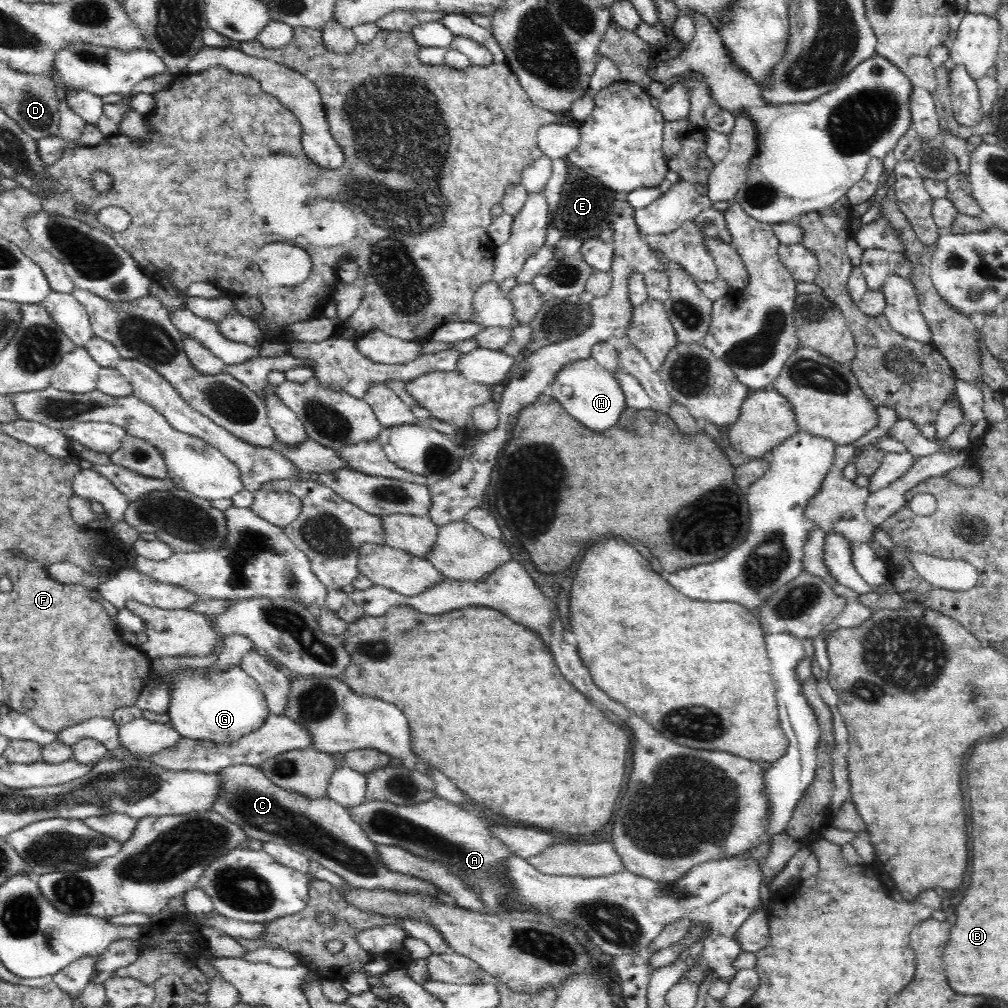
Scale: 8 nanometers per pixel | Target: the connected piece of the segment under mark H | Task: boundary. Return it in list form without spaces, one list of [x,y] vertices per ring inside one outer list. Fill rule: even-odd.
[[[592,356],[562,366],[550,386],[549,393],[578,422],[596,432],[604,432],[616,426],[622,412],[628,408],[626,396],[616,379],[616,374],[608,372]]]

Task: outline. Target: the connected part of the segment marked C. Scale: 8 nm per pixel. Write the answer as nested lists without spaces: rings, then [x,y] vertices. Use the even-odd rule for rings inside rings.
[[[249,765],[232,766],[218,774],[221,774],[221,792],[218,793],[212,812],[222,814],[229,822],[238,824],[246,831],[248,838],[284,843],[305,854],[311,861],[318,861],[324,868],[342,876],[352,888],[427,894],[438,904],[457,906],[456,900],[432,882],[386,867],[376,851],[376,843],[352,820],[349,810],[331,798],[310,798],[282,789],[274,785],[261,768]]]

